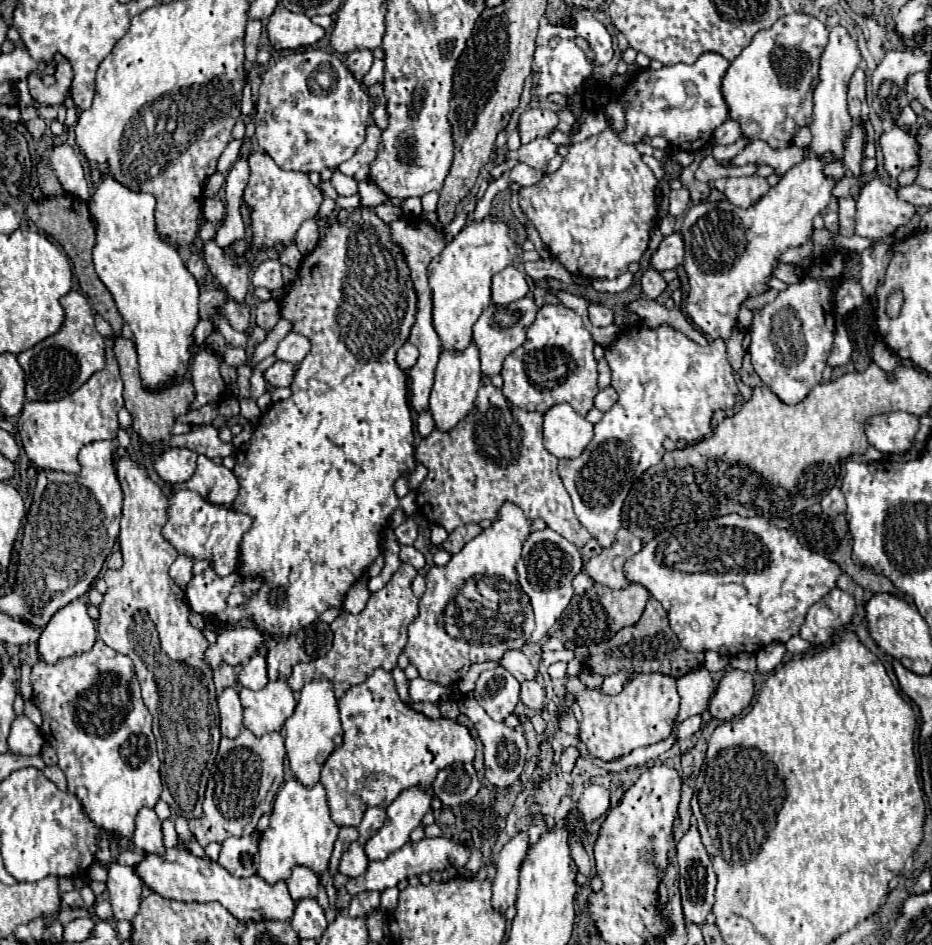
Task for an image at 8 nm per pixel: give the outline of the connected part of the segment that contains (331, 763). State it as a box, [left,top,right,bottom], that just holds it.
[321,669,475,827]

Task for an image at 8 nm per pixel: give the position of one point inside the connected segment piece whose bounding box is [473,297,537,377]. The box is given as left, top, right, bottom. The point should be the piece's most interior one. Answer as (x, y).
(501, 329)

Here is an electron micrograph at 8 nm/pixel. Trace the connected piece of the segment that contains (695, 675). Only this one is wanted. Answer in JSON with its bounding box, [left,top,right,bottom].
[677,667,715,721]

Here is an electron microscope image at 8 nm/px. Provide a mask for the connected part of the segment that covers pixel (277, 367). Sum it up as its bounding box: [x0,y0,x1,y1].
[265,361,295,387]

